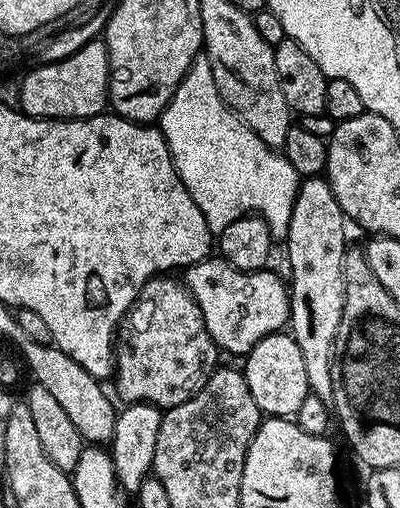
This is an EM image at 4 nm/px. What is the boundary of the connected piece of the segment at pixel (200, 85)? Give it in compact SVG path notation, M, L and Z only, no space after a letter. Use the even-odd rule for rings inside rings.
M199 55L190 65L180 87L176 87L172 99L166 104L166 110L162 112L160 128L168 143L168 151L174 170L178 172L179 182L186 188L188 195L196 199L196 207L200 207L200 215L204 215L204 223L208 223L211 234L222 233L228 223L235 222L240 217L257 215L268 223L269 230L276 239L285 238L300 184L298 172L279 150L266 146L227 107L218 94L216 79L212 79L212 67L209 66L207 56Z

